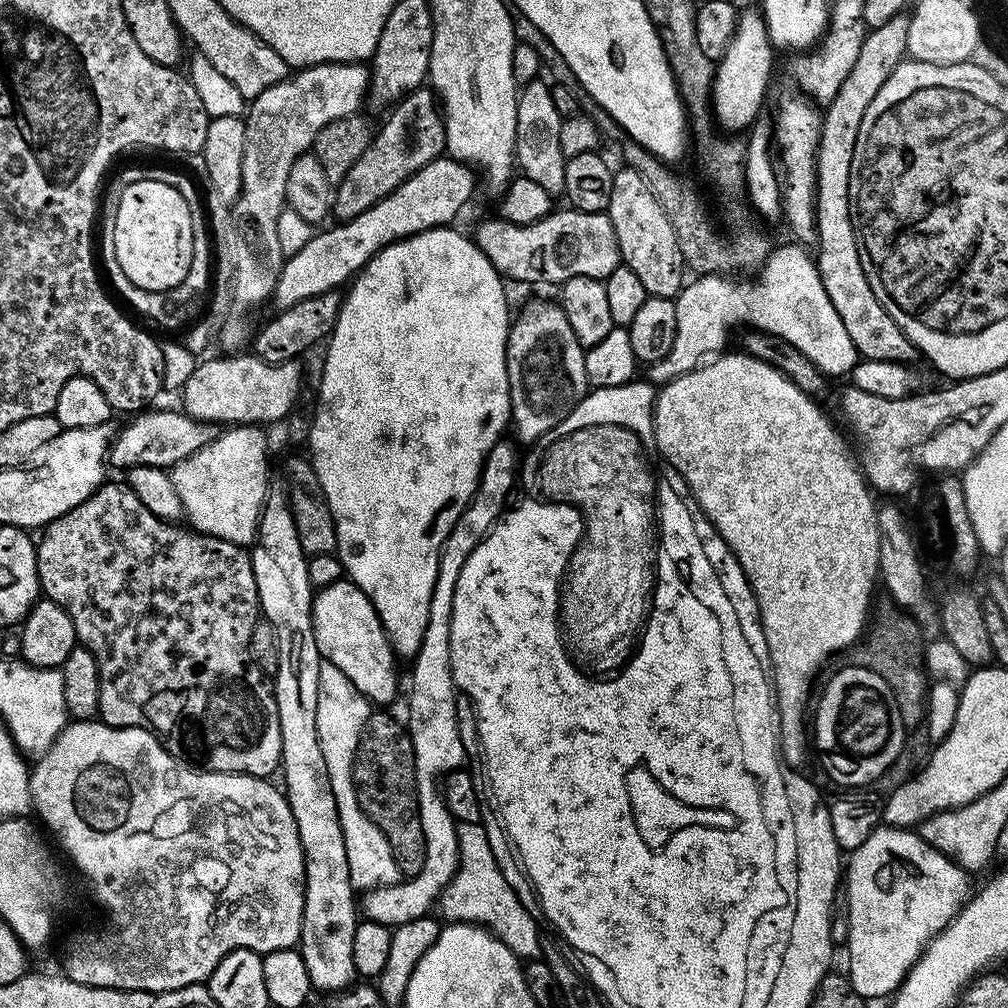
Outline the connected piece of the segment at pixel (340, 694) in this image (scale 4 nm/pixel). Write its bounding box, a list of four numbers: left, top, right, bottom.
[316,662,370,784]

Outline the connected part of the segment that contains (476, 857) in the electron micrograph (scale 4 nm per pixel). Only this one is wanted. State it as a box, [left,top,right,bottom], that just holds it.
[438,822,541,962]

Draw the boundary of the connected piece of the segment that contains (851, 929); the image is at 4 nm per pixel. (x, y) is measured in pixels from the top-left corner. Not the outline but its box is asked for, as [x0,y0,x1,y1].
[846,826,969,1002]

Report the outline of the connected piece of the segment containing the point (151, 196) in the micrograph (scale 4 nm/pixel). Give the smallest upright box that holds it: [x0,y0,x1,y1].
[110,178,193,292]

